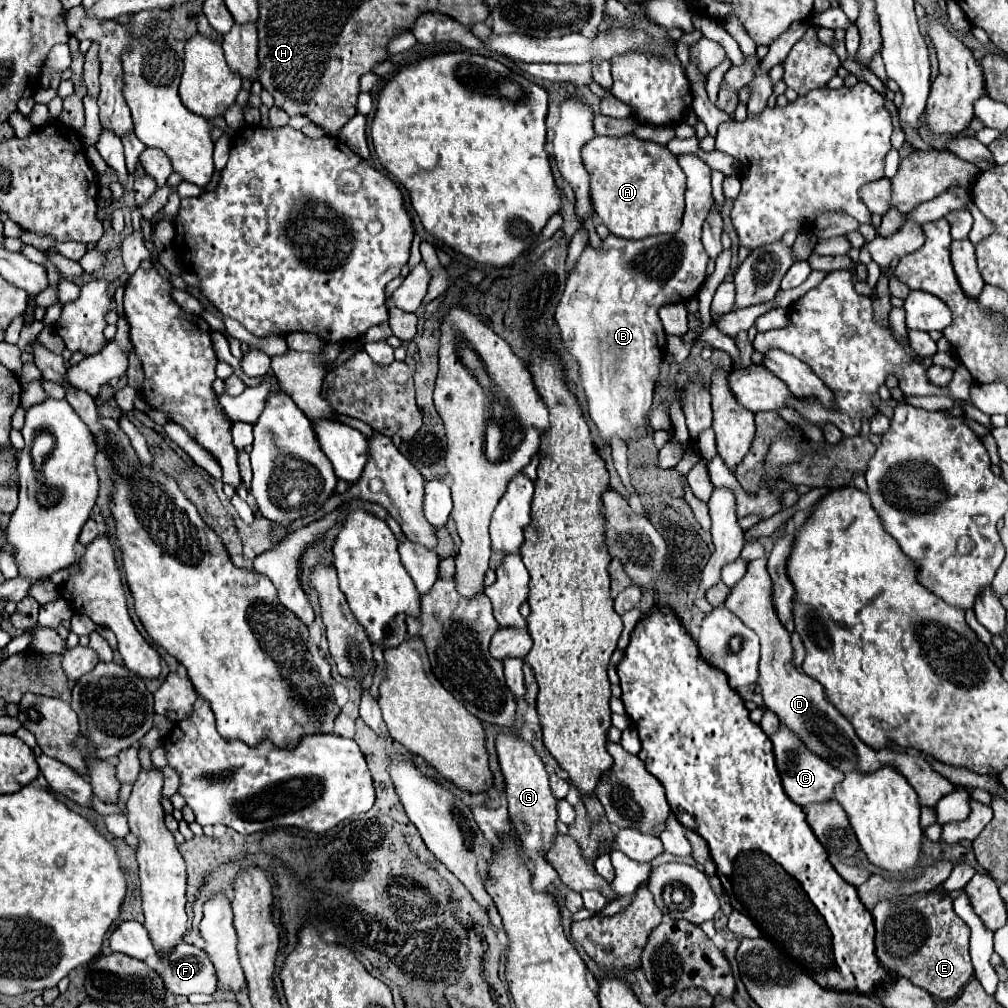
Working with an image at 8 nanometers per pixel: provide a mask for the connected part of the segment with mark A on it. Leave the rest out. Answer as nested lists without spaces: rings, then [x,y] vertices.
[[[594,137],[582,149],[590,171],[594,213],[610,233],[624,239],[644,239],[658,233],[676,233],[684,215],[686,175],[668,147],[654,141],[624,137]]]

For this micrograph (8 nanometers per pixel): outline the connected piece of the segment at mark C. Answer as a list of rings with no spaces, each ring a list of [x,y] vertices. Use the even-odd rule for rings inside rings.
[[[780,723],[778,731],[770,735],[770,741],[774,745],[774,757],[776,757],[776,767],[778,773],[782,777],[782,785],[786,795],[800,807],[808,805],[808,803],[816,803],[816,801],[826,801],[834,797],[834,785],[840,783],[844,779],[844,773],[838,771],[836,767],[830,767],[830,763],[826,763],[820,755],[814,755],[804,743],[802,739],[790,731],[784,723]]]

